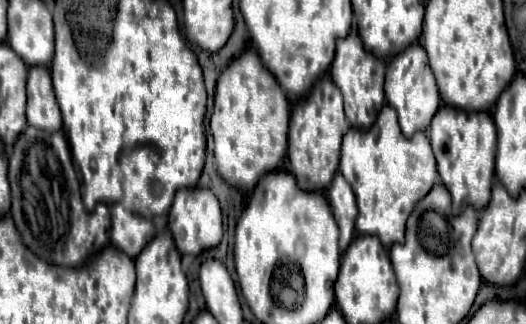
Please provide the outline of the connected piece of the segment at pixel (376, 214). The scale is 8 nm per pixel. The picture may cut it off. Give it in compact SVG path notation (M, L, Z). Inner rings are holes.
M386 104L378 122L370 130L348 130L342 138L342 158L340 174L350 182L356 202L358 218L356 230L360 234L374 234L384 246L394 242L404 242L406 218L420 198L424 198L430 188L438 182L438 170L434 154L430 150L430 140L424 132L406 138L400 132L396 110Z

